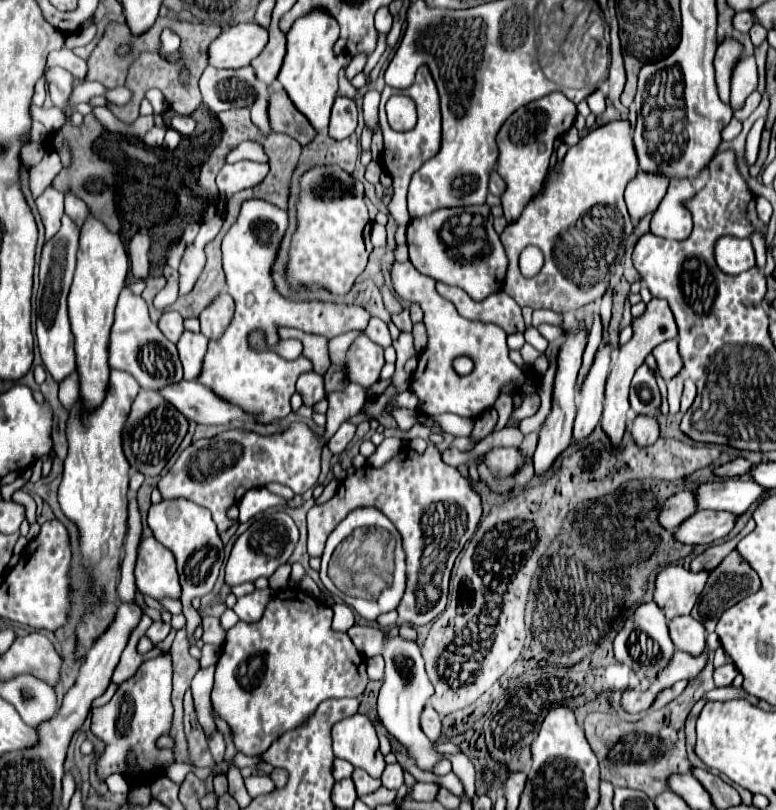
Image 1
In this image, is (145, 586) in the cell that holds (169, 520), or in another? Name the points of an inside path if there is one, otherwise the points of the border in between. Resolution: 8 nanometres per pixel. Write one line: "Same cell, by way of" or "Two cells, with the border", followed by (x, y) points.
Two cells, with the border (153, 535), (160, 544), (163, 544), (172, 552), (176, 559), (181, 595)

